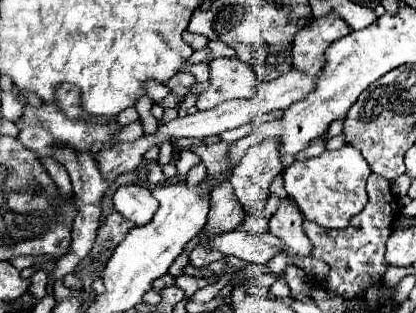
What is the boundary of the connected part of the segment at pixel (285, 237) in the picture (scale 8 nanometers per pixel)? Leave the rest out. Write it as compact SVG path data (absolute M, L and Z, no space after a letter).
M286 200L280 202L278 210L272 214L270 220L270 232L280 238L286 246L286 258L290 266L294 264L296 258L310 258L312 256L312 244L308 236L302 230L304 218L300 216L300 210L294 206L288 206Z

